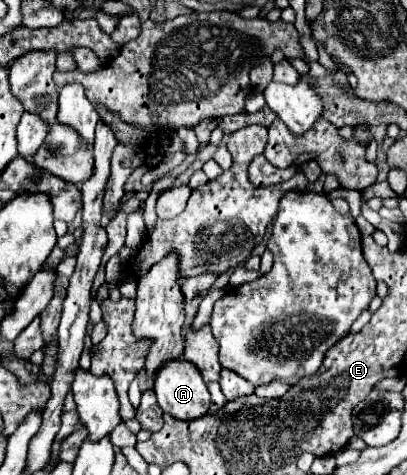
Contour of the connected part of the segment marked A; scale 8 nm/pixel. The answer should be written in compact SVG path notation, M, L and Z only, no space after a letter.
M183 358L165 362L165 366L161 366L161 370L157 370L157 374L153 376L153 392L157 394L157 402L163 408L163 412L167 412L179 420L195 420L199 416L207 414L209 404L211 404L209 390L201 378L201 372L197 370L197 366L193 366L191 362L185 362Z

